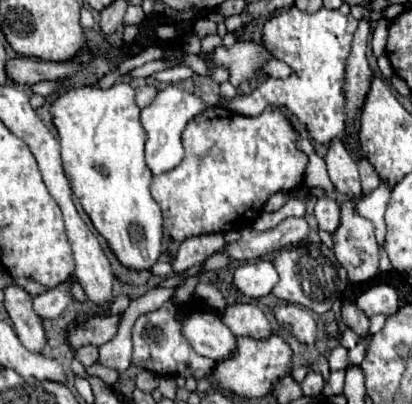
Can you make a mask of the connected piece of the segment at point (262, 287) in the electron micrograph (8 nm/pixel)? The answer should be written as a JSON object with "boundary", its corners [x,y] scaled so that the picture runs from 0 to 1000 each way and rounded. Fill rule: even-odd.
{"boundary":[[[626,641],[621,651],[587,651],[568,666],[568,705],[607,740],[631,740],[660,720],[675,696],[670,666],[655,646]]]}

